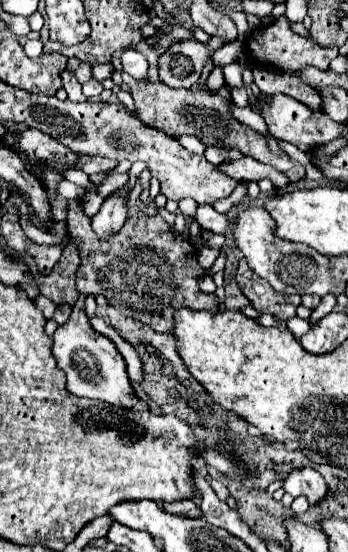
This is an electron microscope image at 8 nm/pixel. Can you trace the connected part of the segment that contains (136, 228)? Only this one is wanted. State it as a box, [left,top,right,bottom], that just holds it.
[68,200,220,334]

